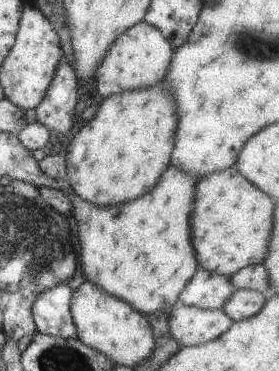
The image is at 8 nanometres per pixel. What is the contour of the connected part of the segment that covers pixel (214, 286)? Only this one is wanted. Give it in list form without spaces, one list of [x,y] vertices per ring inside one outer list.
[[[198,268],[179,293],[177,304],[200,309],[221,309],[234,291],[228,278]]]

